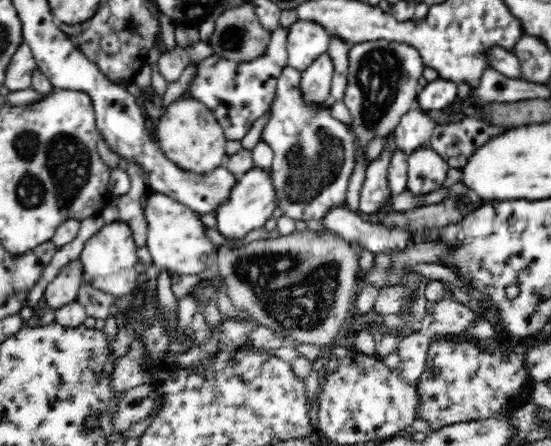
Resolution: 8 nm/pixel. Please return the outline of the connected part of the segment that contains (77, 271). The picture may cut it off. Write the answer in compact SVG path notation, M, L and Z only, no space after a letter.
M79 259L65 266L46 287L43 296L45 306L53 310L75 301L85 280L82 277L83 272L84 267Z

